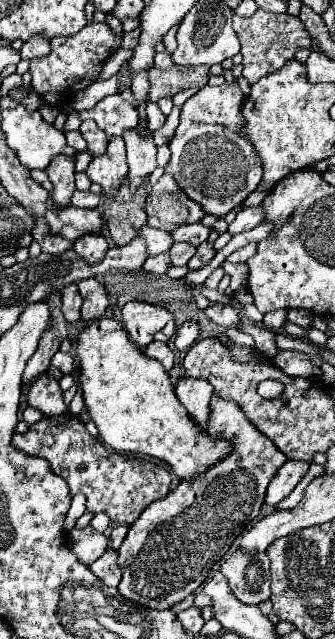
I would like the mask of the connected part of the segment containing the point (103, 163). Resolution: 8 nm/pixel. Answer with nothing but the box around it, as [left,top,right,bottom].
[86,137,128,197]

